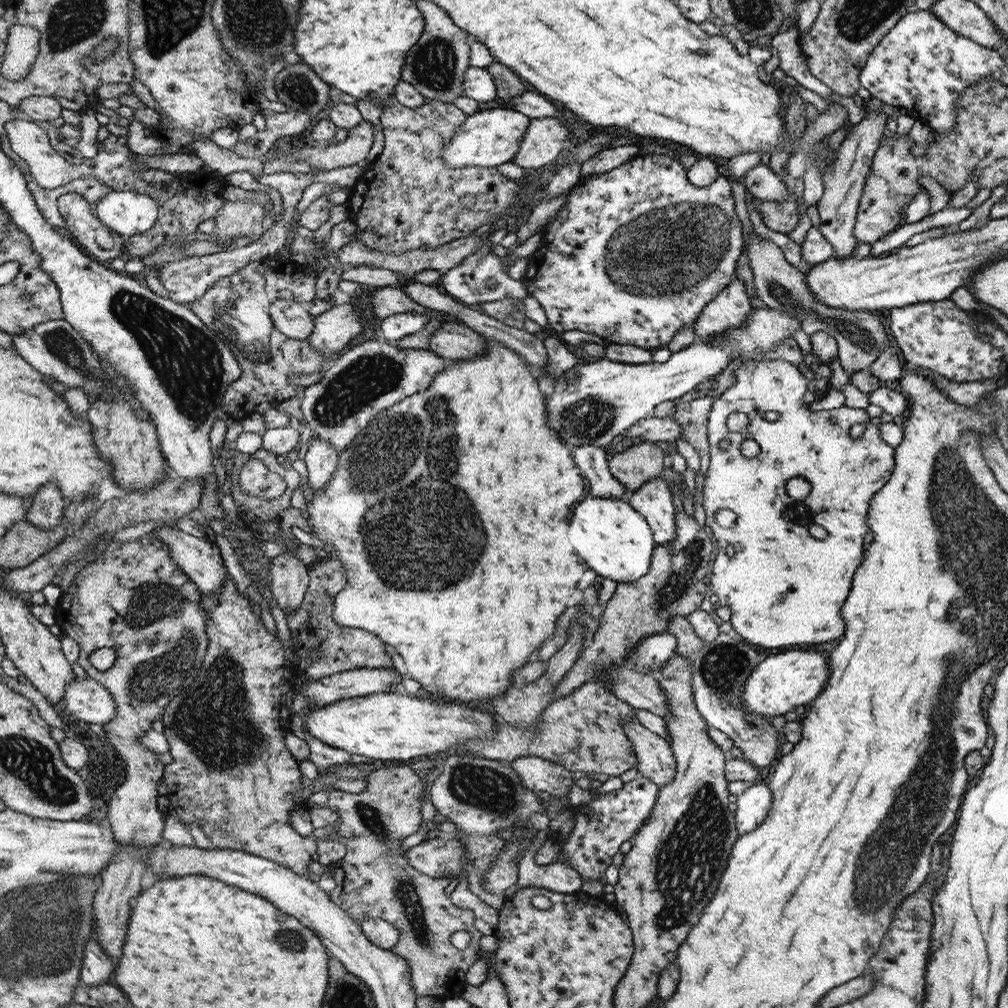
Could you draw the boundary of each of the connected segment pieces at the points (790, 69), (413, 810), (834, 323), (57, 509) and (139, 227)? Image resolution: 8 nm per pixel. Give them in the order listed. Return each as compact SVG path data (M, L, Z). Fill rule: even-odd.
M792 25L786 32L772 37L771 47L778 55L779 67L784 74L788 77L792 76L807 90L812 90L814 94L822 96L824 100L828 98L832 102L831 95L834 91L811 73L801 48L799 34L799 28Z
M390 765L390 767L372 771L366 781L368 787L360 794L332 788L325 801L325 805L330 810L339 814L340 825L349 831L349 835L344 839L347 848L345 857L332 863L328 868L328 872L336 882L335 889L329 892L329 898L342 907L342 910L352 916L357 923L362 923L362 920L368 918L382 919L397 928L400 938L397 946L390 952L398 954L411 966L410 980L419 997L448 998L460 995L460 992L468 986L465 975L482 954L478 943L483 934L474 927L475 912L460 910L446 895L445 890L448 890L448 886L452 884L451 880L432 878L430 875L422 874L422 871L406 860L407 851L402 849L402 840L412 836L423 824L421 807L423 785L420 782L420 776L408 765L397 767ZM458 931L466 931L472 936L470 944L464 951L458 950L450 942L450 936Z
M752 232L746 254L753 272L753 283L757 295L770 309L781 310L801 322L801 329L810 337L816 331L824 331L837 340L840 350L840 366L851 376L862 369L868 369L882 350L889 346L887 333L874 312L864 310L840 310L823 304L809 291L805 273L798 272L786 262L782 250L771 242Z
M56 484L42 485L33 496L33 506L25 519L36 528L47 531L61 524L66 504Z
M125 190L108 191L91 206L104 226L124 238L150 231L157 224L160 208L153 198Z

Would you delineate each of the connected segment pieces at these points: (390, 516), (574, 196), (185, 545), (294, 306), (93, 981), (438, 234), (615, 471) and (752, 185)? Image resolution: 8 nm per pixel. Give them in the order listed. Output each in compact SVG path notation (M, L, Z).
M490 341L487 344L487 349L483 355L468 360L450 361L449 365L446 365L440 372L437 372L434 376L434 380L419 393L407 396L404 401L397 402L392 405L388 410L384 410L379 414L376 414L373 419L367 424L367 427L363 432L356 437L354 443L350 443L350 446L346 447L342 453L338 454L338 467L336 471L332 473L332 479L327 482L326 486L323 486L321 490L313 490L312 501L306 501L306 511L310 514L307 521L310 526L314 528L314 531L309 532L316 535L322 542L335 545L338 550L337 559L343 562L342 570L344 570L344 576L348 576L349 585L341 590L340 593L335 596L333 604L333 617L334 620L340 625L350 628L364 628L368 632L374 633L377 637L382 639L385 644L390 644L399 652L407 666L407 676L413 678L414 681L418 681L424 690L440 696L442 700L448 701L449 703L462 703L468 704L469 702L482 702L486 698L492 698L502 694L504 691L510 688L513 677L513 672L520 668L522 665L528 663L528 658L536 650L540 648L541 644L547 639L553 636L557 629L557 620L562 613L568 608L568 600L576 588L576 584L583 578L582 572L586 573L588 564L582 562L578 558L579 554L574 552L574 548L570 546L568 542L568 518L572 514L572 510L568 510L570 506L576 506L580 500L582 500L582 490L586 486L582 474L578 472L574 460L572 460L572 454L570 450L566 448L566 444L562 442L562 438L558 436L556 430L552 430L548 424L546 424L546 412L547 406L544 406L544 394L540 392L540 386L538 386L538 380L532 376L528 364L522 360L514 349L507 347L504 343L497 343L496 341Z
M650 153L626 160L616 168L580 180L570 190L566 204L559 210L555 219L544 229L542 244L529 256L530 262L521 280L525 282L529 294L534 296L545 310L547 324L560 334L568 330L581 330L600 336L610 343L634 345L653 352L668 344L683 326L693 325L705 310L705 306L726 288L732 276L735 276L736 260L742 250L742 226L734 210L732 188L726 176L721 174L712 184L697 187L688 180L687 170L682 162Z
M158 527L150 533L153 533L154 538L157 538L159 542L169 548L170 558L188 575L191 581L199 588L200 593L219 593L223 584L230 580L220 549L218 549L216 543L204 541L172 527Z
M280 298L271 304L269 313L276 328L287 337L298 340L309 338L315 319L306 305Z
M94 936L86 940L86 946L84 946L82 954L83 966L80 978L82 983L96 986L108 982L110 976L112 976L112 972L114 972L114 964L112 964L112 960L104 954L104 950L102 950Z
M429 100L424 106L420 107L406 107L401 106L397 101L394 102L384 109L381 114L381 125L382 132L384 133L384 149L376 159L363 171L358 177L357 182L353 185L349 192L349 199L347 200L347 209L349 212L349 219L354 221L356 225L356 239L362 241L368 248L372 250L381 250L382 252L406 252L407 250L418 250L418 249L430 249L438 248L439 246L449 244L450 242L457 241L466 236L469 236L476 231L480 226L484 224L493 225L500 221L500 218L506 212L506 210L513 210L514 206L520 202L520 182L514 179L507 178L502 175L496 167L451 167L447 165L441 154L443 154L443 148L447 145L447 142L453 140L453 136L457 134L457 130L461 128L463 122L467 121L469 116L461 108L453 106L453 104L446 104L444 102L436 102Z
M640 443L612 456L609 470L630 493L659 477L667 464L666 454L658 444Z
M758 165L751 168L742 180L750 197L770 202L782 202L789 198L788 185L770 168Z

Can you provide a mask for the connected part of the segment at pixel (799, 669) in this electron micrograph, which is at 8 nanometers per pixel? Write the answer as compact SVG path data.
M792 650L784 654L772 654L763 658L756 669L750 673L741 690L741 704L747 713L764 717L784 716L798 706L808 706L825 689L830 671L828 657L822 652Z

